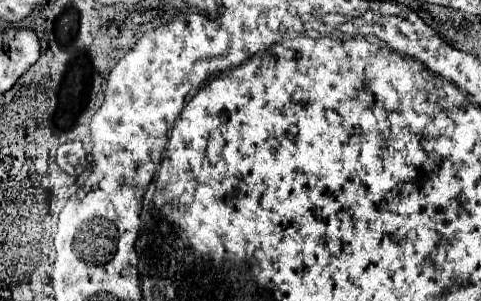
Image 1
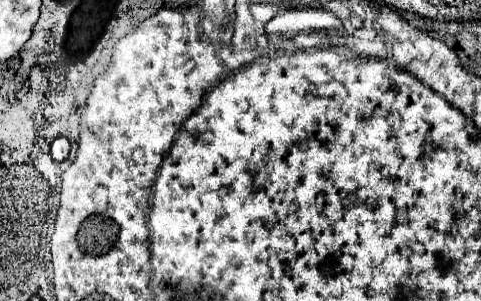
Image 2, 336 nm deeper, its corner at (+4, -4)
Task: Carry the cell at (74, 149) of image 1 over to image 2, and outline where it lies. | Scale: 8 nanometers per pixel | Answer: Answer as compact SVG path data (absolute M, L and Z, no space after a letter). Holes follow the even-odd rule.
M57 137L53 143L51 143L51 157L55 161L65 161L69 155L69 141L65 137Z

